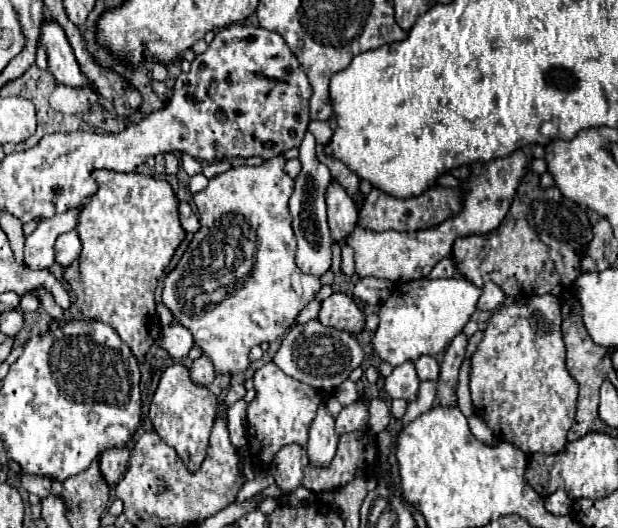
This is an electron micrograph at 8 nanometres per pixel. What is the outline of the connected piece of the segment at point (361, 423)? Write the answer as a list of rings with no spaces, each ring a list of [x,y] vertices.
[[[357,400],[357,402],[345,406],[339,412],[335,430],[337,430],[337,434],[365,430],[367,428],[367,422],[369,422],[369,404],[365,400]]]

